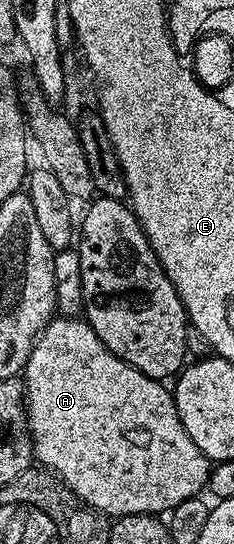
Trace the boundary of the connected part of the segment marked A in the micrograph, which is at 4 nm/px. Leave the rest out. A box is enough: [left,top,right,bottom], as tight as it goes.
[24,316,212,516]

